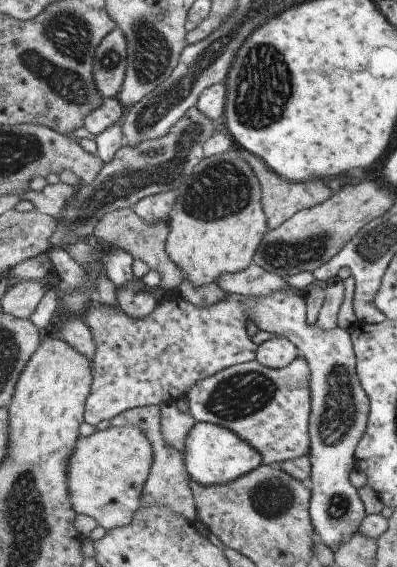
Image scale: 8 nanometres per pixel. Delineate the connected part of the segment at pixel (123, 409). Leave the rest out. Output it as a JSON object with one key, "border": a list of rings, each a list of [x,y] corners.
{"border":[[[277,290],[275,294],[268,296],[244,296],[236,293],[228,293],[226,298],[220,299],[217,303],[207,307],[199,307],[189,300],[186,300],[182,295],[180,297],[167,297],[162,301],[157,302],[156,309],[149,314],[147,318],[134,318],[130,316],[121,306],[104,306],[103,302],[99,299],[92,303],[92,310],[88,311],[88,314],[84,315],[84,320],[88,323],[91,328],[93,335],[96,339],[96,357],[94,359],[94,382],[92,385],[92,393],[89,394],[88,403],[86,406],[85,422],[91,425],[99,425],[101,421],[105,419],[113,419],[117,417],[119,413],[126,414],[127,411],[133,408],[144,408],[147,406],[159,407],[159,405],[167,402],[169,404],[175,403],[180,397],[187,396],[192,390],[193,386],[197,385],[197,382],[203,381],[204,379],[210,378],[215,374],[218,374],[224,369],[230,368],[231,366],[237,364],[244,364],[253,360],[257,360],[258,345],[253,343],[253,335],[249,333],[249,324],[257,325],[259,331],[275,333],[278,336],[288,339],[292,344],[294,344],[299,349],[299,355],[305,355],[305,359],[309,359],[308,367],[313,367],[313,371],[310,371],[309,383],[313,383],[313,419],[308,421],[308,434],[309,439],[313,439],[313,451],[310,451],[307,455],[310,461],[310,477],[309,483],[312,487],[312,499],[310,500],[309,515],[312,520],[314,531],[317,534],[318,542],[325,545],[333,551],[341,542],[349,539],[355,532],[358,531],[361,520],[365,517],[365,512],[363,511],[363,504],[355,492],[356,489],[353,488],[347,476],[349,471],[355,467],[355,458],[353,452],[355,451],[355,446],[359,441],[359,438],[364,434],[364,429],[366,426],[366,417],[369,413],[368,399],[366,398],[365,392],[361,387],[360,381],[358,380],[356,374],[356,357],[354,356],[354,351],[352,350],[352,345],[350,342],[350,335],[347,331],[343,331],[337,327],[337,329],[329,330],[324,332],[316,326],[307,325],[305,323],[305,299],[301,292],[288,292],[287,290]]]}

